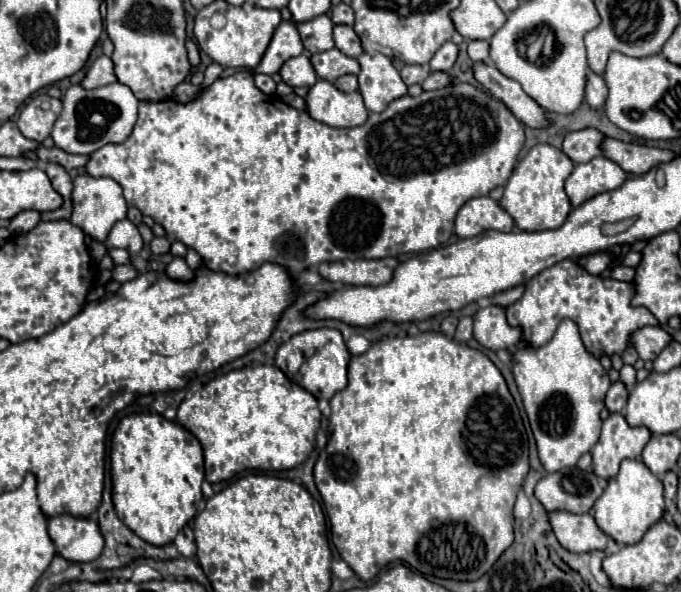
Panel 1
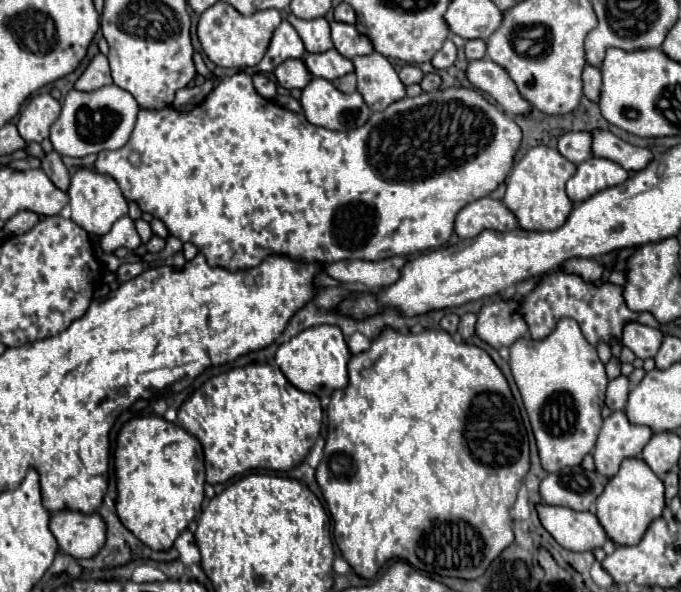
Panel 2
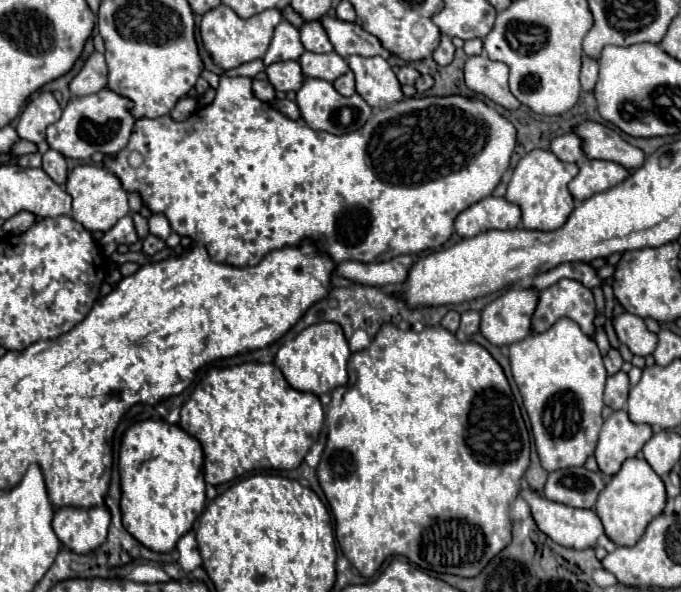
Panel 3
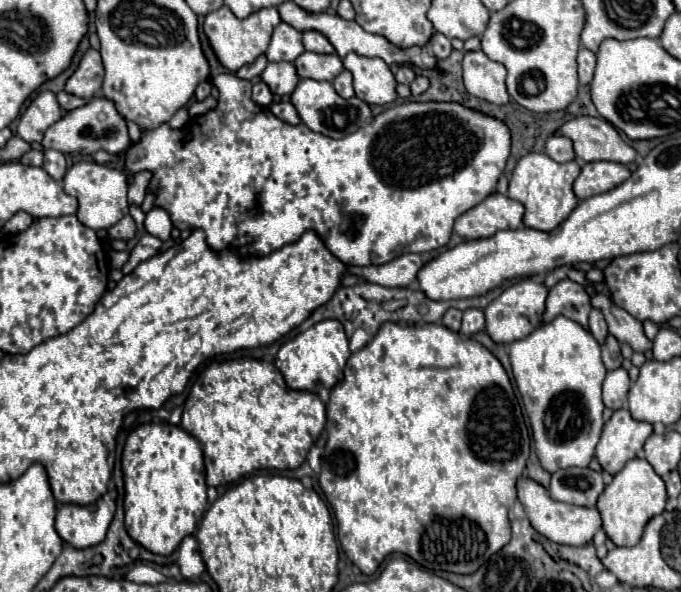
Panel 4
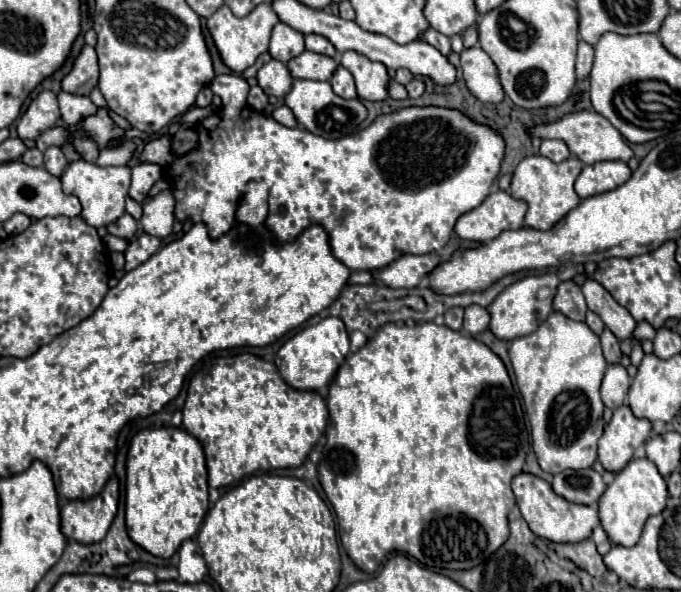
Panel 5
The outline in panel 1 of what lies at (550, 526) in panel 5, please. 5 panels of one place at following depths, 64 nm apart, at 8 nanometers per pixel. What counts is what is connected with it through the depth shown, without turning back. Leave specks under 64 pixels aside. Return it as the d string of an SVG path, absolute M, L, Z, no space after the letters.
M556 510L548 512L548 522L558 542L570 552L592 552L606 548L608 536L598 528L592 514Z

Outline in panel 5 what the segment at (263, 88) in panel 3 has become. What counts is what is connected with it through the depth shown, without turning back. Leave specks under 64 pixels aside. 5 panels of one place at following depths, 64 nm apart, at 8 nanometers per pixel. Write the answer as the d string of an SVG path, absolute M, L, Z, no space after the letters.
M252 86L250 92L248 92L248 106L252 110L262 112L266 108L266 104L268 104L268 96L262 92L262 88L260 86Z

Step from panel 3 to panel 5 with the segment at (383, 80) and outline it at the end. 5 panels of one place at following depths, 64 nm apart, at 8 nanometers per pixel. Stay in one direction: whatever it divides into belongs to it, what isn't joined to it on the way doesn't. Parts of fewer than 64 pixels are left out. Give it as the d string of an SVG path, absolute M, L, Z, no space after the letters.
M354 50L342 52L340 64L352 72L358 98L364 98L364 100L386 100L388 98L386 86L388 86L390 76L384 64L374 62Z

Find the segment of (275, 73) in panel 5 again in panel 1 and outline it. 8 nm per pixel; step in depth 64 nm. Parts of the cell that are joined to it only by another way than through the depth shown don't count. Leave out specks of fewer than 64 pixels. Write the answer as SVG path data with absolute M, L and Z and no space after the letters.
M300 54L292 60L286 60L280 68L280 76L288 86L312 86L318 78L310 64L310 58Z

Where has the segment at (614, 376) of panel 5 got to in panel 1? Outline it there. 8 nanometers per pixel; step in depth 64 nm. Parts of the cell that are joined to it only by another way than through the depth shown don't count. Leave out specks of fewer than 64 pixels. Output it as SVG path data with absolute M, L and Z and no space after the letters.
M614 382L606 394L606 408L610 412L622 412L624 406L628 402L628 388L624 386L624 382Z

